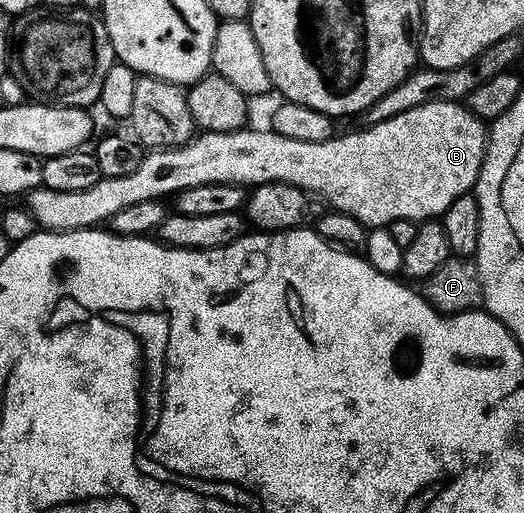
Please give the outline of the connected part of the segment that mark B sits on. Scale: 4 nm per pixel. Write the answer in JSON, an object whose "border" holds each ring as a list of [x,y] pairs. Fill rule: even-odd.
{"border":[[[425,102],[421,106],[413,106],[413,110],[405,110],[405,114],[397,114],[385,122],[377,122],[371,128],[358,131],[348,136],[335,134],[322,142],[297,142],[297,138],[285,138],[270,130],[258,132],[254,126],[240,128],[237,132],[199,132],[176,148],[148,151],[133,174],[125,174],[121,178],[102,177],[86,190],[35,188],[26,193],[25,207],[40,229],[72,232],[106,225],[111,216],[117,214],[117,210],[125,210],[125,206],[171,198],[193,186],[254,186],[265,182],[285,182],[303,188],[309,194],[318,194],[334,211],[357,218],[368,229],[382,228],[395,220],[422,222],[442,217],[453,198],[461,198],[474,189],[487,149],[484,121],[478,120],[463,102]]]}

